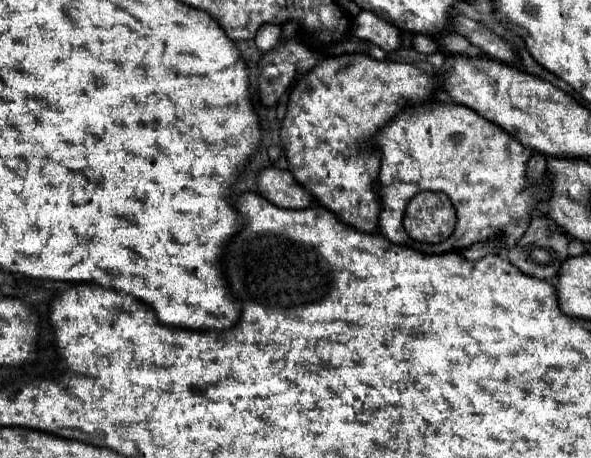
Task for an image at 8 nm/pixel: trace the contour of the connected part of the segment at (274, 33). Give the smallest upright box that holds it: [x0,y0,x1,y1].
[255,24,281,54]

